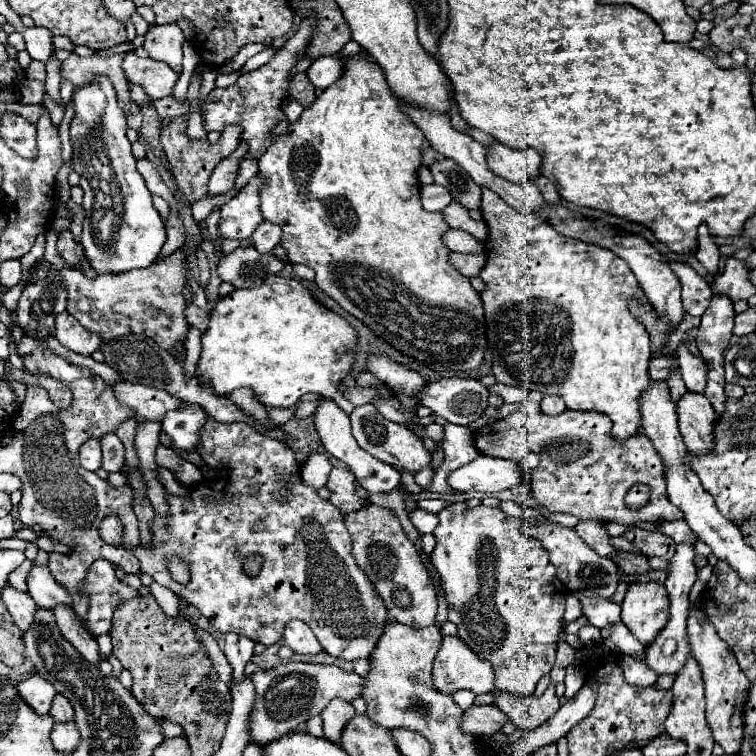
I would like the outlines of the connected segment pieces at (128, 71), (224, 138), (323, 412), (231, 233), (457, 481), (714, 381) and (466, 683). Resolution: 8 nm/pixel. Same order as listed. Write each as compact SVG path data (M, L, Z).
M133 51L125 53L121 67L123 67L125 77L129 81L133 81L135 85L141 85L153 101L171 95L173 85L179 79L179 73L173 67L169 67L161 61L141 59Z
M181 115L181 117L173 119L171 123L167 123L161 129L159 141L161 141L165 157L171 165L171 173L173 173L173 181L175 181L175 195L179 197L179 203L193 205L207 195L207 181L209 181L215 165L221 159L229 157L237 149L239 141L241 141L241 129L237 129L237 125L227 125L221 131L219 141L211 145L209 141L203 141L203 139L199 139L199 141L189 139L187 137L187 121L189 121L189 115Z
M327 399L319 405L319 409L315 411L315 427L317 427L317 433L321 437L321 443L323 447L333 455L337 457L339 461L343 461L347 465L347 469L353 473L355 481L359 487L363 487L369 495L375 495L375 493L389 493L393 489L399 487L401 483L401 473L397 469L393 469L391 465L385 465L381 461L377 461L373 455L369 455L367 451L363 451L355 437L351 435L351 425L349 425L349 415L345 411L341 411L341 407Z
M257 173L229 203L221 207L219 231L223 239L247 241L251 233L257 229L257 225L263 221L259 209L261 185L263 185L263 177Z
M479 455L475 461L461 465L451 471L447 481L455 491L479 491L497 493L511 489L521 479L521 469L509 459L493 459L489 455Z
M713 295L711 299L711 305L707 307L705 315L701 317L701 325L699 325L699 333L697 333L697 349L703 357L703 361L707 363L707 387L705 387L705 397L709 397L711 405L715 407L717 415L721 415L725 411L725 369L723 369L723 351L727 349L729 345L729 339L731 339L731 331L733 331L733 317L735 317L735 311L733 311L733 303L723 297L723 295Z
M443 637L441 649L433 663L433 685L441 693L455 693L459 689L489 693L495 689L493 667L467 649L459 637Z

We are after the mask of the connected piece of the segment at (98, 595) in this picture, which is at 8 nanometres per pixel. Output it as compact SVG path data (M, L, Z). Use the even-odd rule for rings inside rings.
M105 559L93 563L89 577L85 581L85 591L89 593L91 599L87 629L95 637L109 633L113 611L119 601L139 597L137 589L131 589L117 579L111 563Z

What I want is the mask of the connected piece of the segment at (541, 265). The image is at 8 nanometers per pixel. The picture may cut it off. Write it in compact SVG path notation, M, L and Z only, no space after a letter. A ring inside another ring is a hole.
M483 187L483 201L481 201L481 213L483 219L489 227L489 237L485 241L485 253L487 253L487 263L481 271L481 279L487 283L487 289L481 293L483 305L485 305L485 321L487 321L487 341L489 347L493 349L493 375L497 377L499 383L503 385L517 385L523 389L533 389L533 391L541 391L543 395L559 395L565 405L573 411L597 411L603 413L611 419L613 427L609 431L609 437L615 441L625 441L637 433L641 433L641 395L647 391L649 387L649 359L651 359L651 351L649 351L649 335L645 331L645 325L641 325L641 321L637 321L631 311L627 309L627 301L631 297L641 297L641 287L637 285L637 279L633 275L633 271L629 269L629 265L617 257L613 251L603 249L599 245L589 245L583 241L575 241L571 237L559 235L549 223L545 223L541 217L535 215L525 215L519 213L515 209L511 209L505 201L501 201L501 197L497 193L493 193L491 189Z

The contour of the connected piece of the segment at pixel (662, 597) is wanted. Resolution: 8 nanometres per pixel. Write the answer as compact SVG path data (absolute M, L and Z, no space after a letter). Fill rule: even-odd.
M657 583L629 585L621 609L621 621L643 645L653 641L669 621L669 597Z

